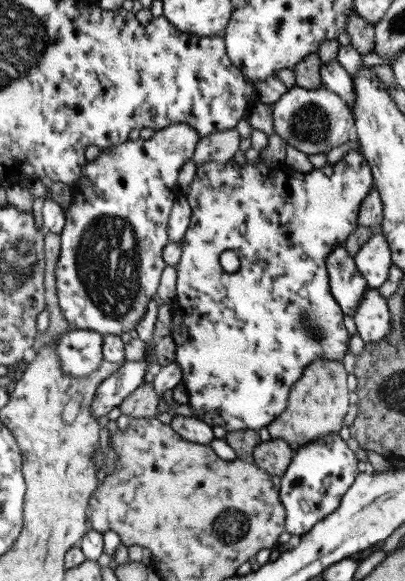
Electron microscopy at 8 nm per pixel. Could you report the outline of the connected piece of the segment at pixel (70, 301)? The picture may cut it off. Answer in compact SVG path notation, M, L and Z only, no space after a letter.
M174 124L161 130L155 130L155 135L150 139L138 139L124 141L122 145L112 145L108 149L100 150L100 155L95 161L84 165L84 171L80 175L80 179L72 185L72 198L70 206L66 209L66 225L59 233L61 237L60 255L58 256L58 264L56 264L56 289L62 315L70 323L70 328L74 330L92 330L101 334L122 335L126 331L135 329L136 324L142 319L146 313L147 305L152 297L156 294L160 275L167 263L162 257L162 250L168 244L169 237L167 234L167 223L169 215L173 207L174 201L178 198L178 173L181 167L192 159L195 153L195 147L200 141L200 134L196 129L188 124Z

